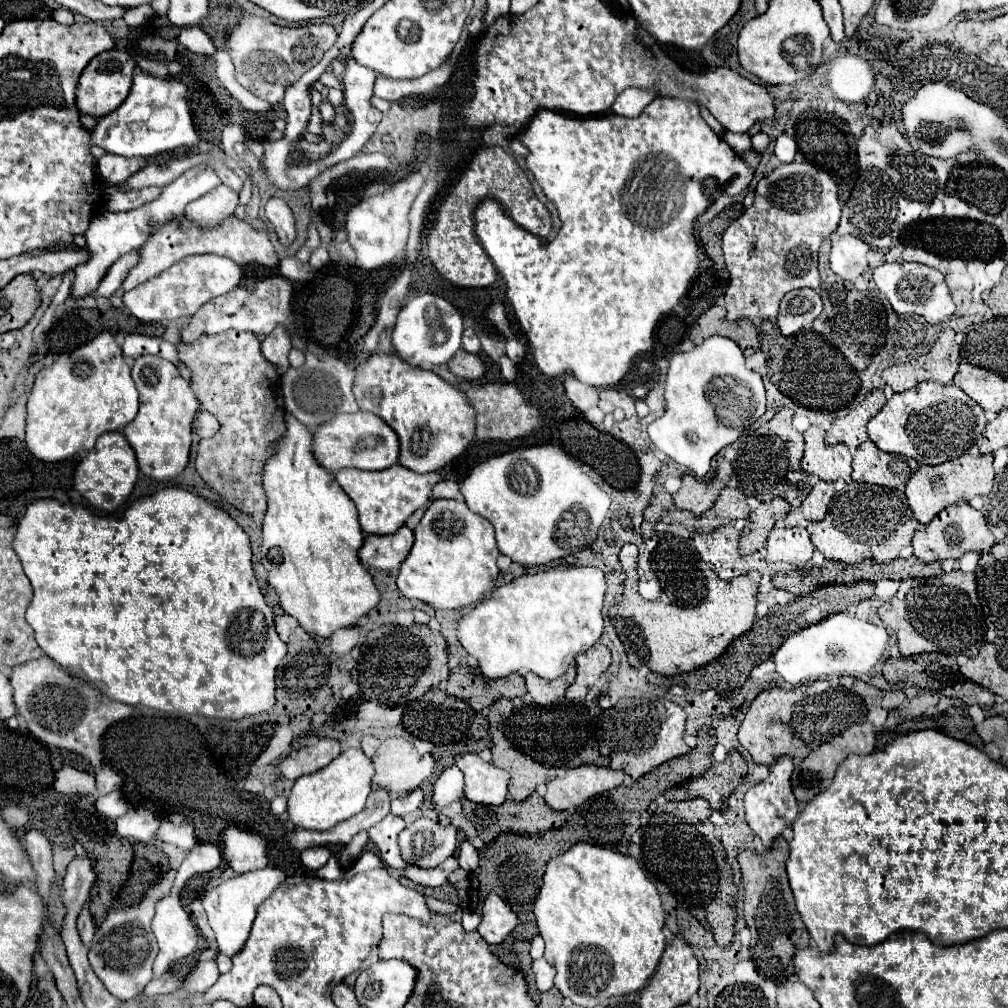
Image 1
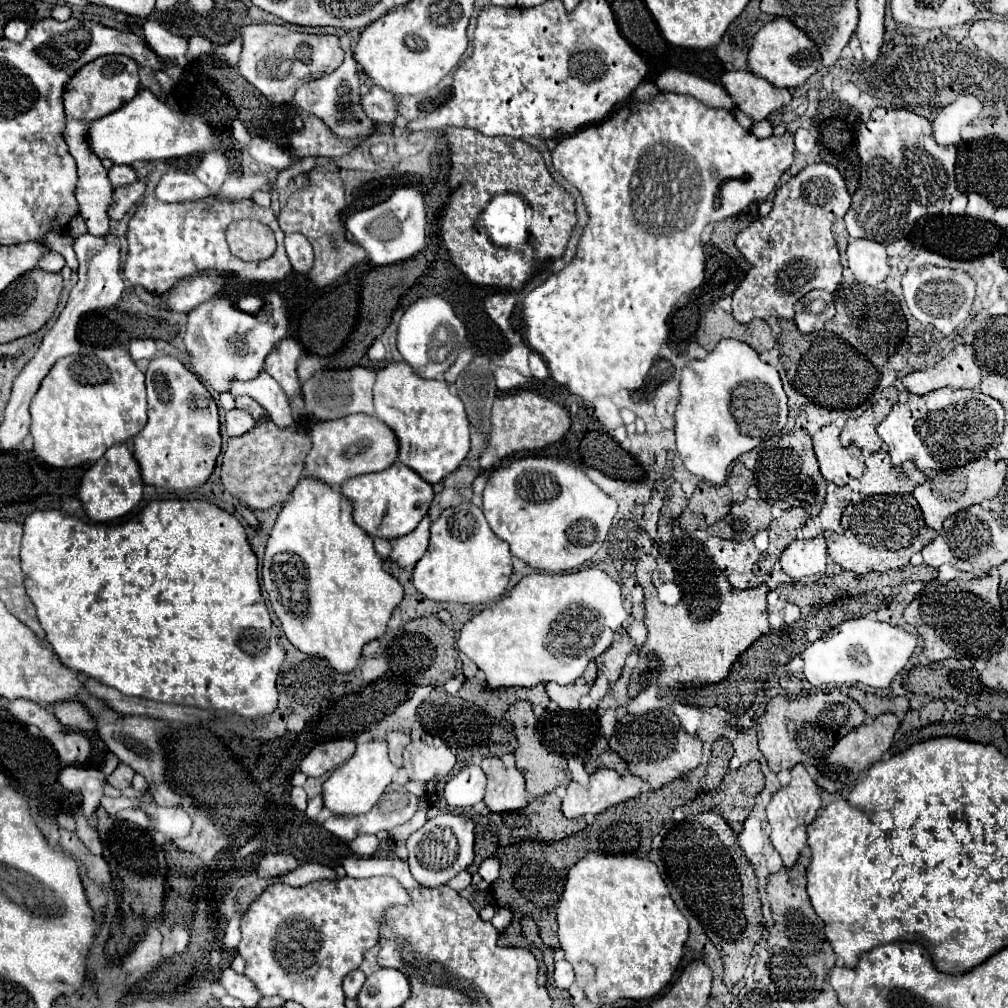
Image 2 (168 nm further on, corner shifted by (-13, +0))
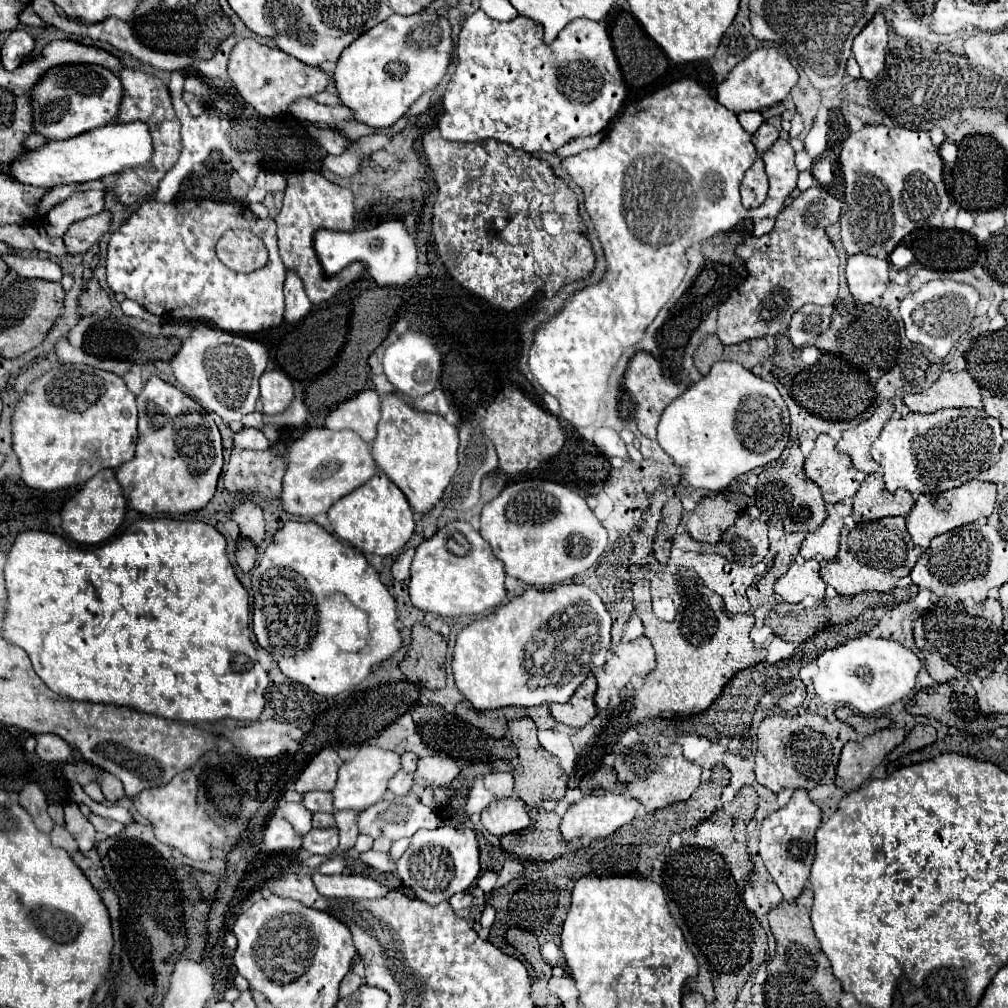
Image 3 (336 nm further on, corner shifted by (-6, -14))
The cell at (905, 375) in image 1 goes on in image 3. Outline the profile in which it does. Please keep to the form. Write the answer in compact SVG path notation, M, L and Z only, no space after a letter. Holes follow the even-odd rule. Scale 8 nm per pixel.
M943 372L935 384L921 394L905 394L905 404L911 412L929 414L941 408L983 408L981 388L963 372Z

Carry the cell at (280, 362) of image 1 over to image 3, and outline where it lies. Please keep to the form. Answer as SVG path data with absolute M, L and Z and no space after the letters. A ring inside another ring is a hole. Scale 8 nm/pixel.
M279 368L265 372L259 378L259 384L261 384L261 398L259 400L261 400L263 414L269 414L269 416L281 414L289 408L289 404L295 398L291 378L285 376Z

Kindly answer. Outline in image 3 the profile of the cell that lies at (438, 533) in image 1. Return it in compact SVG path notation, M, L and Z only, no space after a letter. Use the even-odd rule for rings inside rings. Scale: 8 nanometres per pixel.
M449 522L431 540L419 544L411 564L409 594L419 610L439 616L481 614L493 610L505 600L503 562L469 522Z

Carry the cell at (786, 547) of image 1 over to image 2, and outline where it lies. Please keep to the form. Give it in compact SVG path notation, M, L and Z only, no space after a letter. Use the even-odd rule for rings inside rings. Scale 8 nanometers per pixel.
M816 536L810 540L806 538L792 540L792 544L780 556L780 566L792 578L802 578L806 572L808 572L806 576L810 576L812 570L814 570L814 576L824 574L826 572L826 540L822 536Z

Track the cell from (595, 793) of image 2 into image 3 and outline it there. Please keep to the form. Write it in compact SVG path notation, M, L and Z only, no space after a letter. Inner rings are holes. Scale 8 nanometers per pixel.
M595 790L589 796L583 796L579 802L571 804L569 810L565 812L561 820L561 834L565 840L575 840L575 838L606 838L619 830L623 824L629 824L639 808L639 800L623 794L613 794L607 790Z

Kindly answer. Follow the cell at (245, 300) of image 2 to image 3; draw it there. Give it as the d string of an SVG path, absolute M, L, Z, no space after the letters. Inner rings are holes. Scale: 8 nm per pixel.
M151 198L111 234L105 266L113 292L123 292L165 320L203 320L233 334L253 334L283 322L285 266L277 252L275 220L261 220L239 204L213 200L165 204ZM229 228L251 228L271 248L271 260L251 274L227 270L215 256L215 244Z

